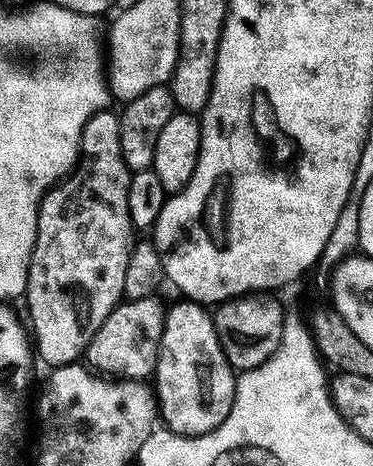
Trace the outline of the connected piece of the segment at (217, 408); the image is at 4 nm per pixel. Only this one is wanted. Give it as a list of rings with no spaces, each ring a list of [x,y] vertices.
[[[180,298],[177,301],[173,308],[169,307],[164,313],[164,329],[154,373],[154,395],[158,401],[159,415],[168,423],[165,424],[167,431],[177,432],[180,436],[201,436],[224,423],[226,414],[230,414],[232,403],[238,399],[238,376],[228,364],[218,342],[213,313],[194,300]]]

